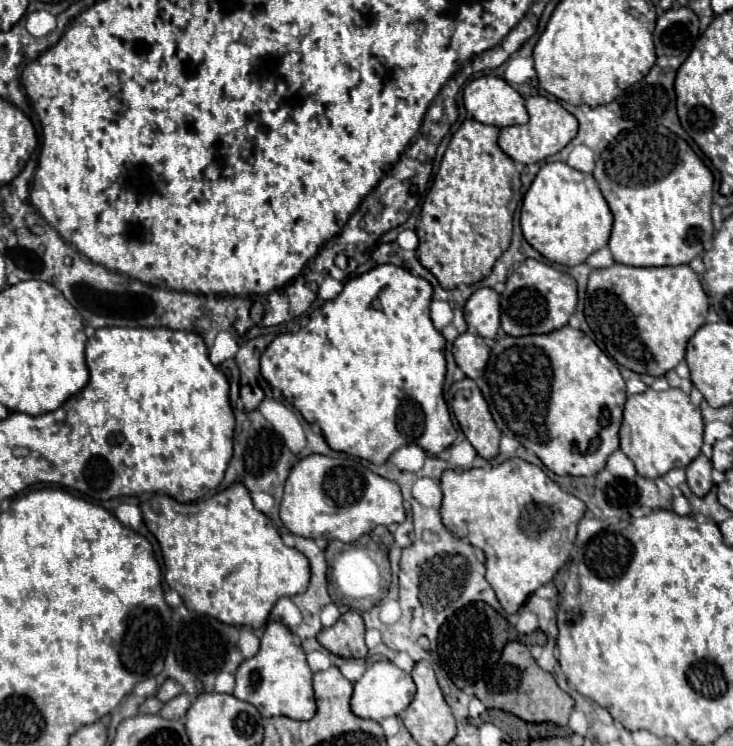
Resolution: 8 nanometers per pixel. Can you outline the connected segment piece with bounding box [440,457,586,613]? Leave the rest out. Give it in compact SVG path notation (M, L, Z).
M518 457L492 469L444 471L440 487L444 493L442 523L484 551L486 581L506 613L516 613L566 563L576 525L586 513L586 505L578 497L562 491L540 467Z

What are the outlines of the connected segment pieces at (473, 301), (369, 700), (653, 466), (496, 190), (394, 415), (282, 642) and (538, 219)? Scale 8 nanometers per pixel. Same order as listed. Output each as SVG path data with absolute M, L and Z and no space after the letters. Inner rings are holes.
M480 287L466 301L464 319L480 337L494 339L500 327L500 295L490 287Z
M378 661L378 663L372 663L364 671L364 675L354 683L354 693L352 693L350 707L352 707L352 713L356 717L362 717L362 719L384 721L384 719L400 717L402 727L406 729L403 723L404 709L410 705L414 693L416 693L416 685L414 685L410 673L398 669L390 661Z
M648 387L644 393L628 395L624 403L624 417L620 427L620 451L632 459L642 477L660 477L672 467L686 467L702 447L704 421L700 409L692 405L690 397L680 389L654 391Z
M466 119L452 135L424 199L416 229L420 239L416 253L444 289L482 281L510 245L512 217L522 199L522 183L514 161L498 147L498 133L500 129L494 125Z
M378 265L368 273L344 283L342 293L322 307L324 319L310 323L296 333L278 335L260 357L262 377L282 391L308 423L316 423L330 449L362 457L382 465L392 451L414 443L430 455L442 453L456 439L450 411L442 397L446 375L444 337L434 329L428 307L432 285L396 265Z
M270 621L266 625L264 635L260 639L260 651L252 659L246 659L236 671L234 695L238 699L252 703L264 717L274 717L274 715L286 715L290 719L312 719L314 717L316 703L314 703L314 691L312 691L312 671L306 663L304 651L294 643L294 635L288 631L288 627L276 621Z
M562 161L540 167L522 201L522 233L524 239L548 261L560 265L584 263L592 251L608 243L612 229L612 213L590 173L576 171Z

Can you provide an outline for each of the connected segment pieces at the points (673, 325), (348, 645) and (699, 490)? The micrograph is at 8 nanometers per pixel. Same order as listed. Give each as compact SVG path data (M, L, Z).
M614 263L612 267L590 273L586 295L586 321L596 335L596 343L626 369L652 377L664 375L684 359L688 339L706 323L708 313L708 297L690 265L630 267Z
M346 611L332 627L318 633L318 643L330 653L342 657L364 659L368 649L364 645L364 621L358 611Z
M702 453L686 467L686 477L688 477L688 487L692 489L694 495L704 497L710 487L712 487L712 461L708 457L704 457Z

